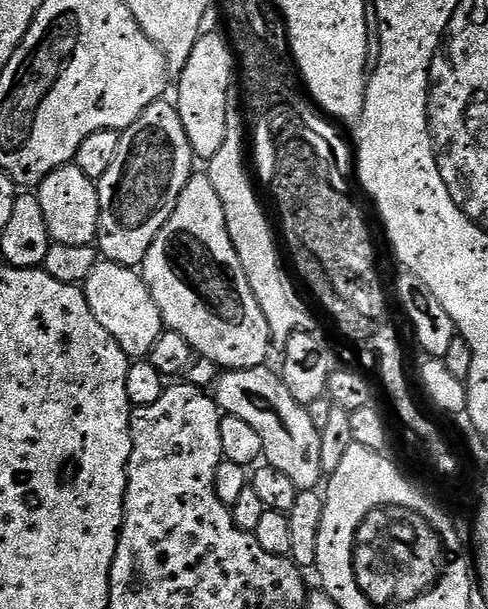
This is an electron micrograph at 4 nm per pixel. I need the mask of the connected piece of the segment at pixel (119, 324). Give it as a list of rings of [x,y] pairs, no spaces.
[[[104,259],[96,263],[95,269],[89,274],[85,291],[89,310],[93,310],[93,318],[97,318],[97,322],[101,322],[105,330],[109,330],[123,353],[128,358],[150,357],[157,338],[165,331],[165,325],[161,310],[157,310],[157,302],[153,302],[153,294],[148,290],[142,275],[136,269]]]

